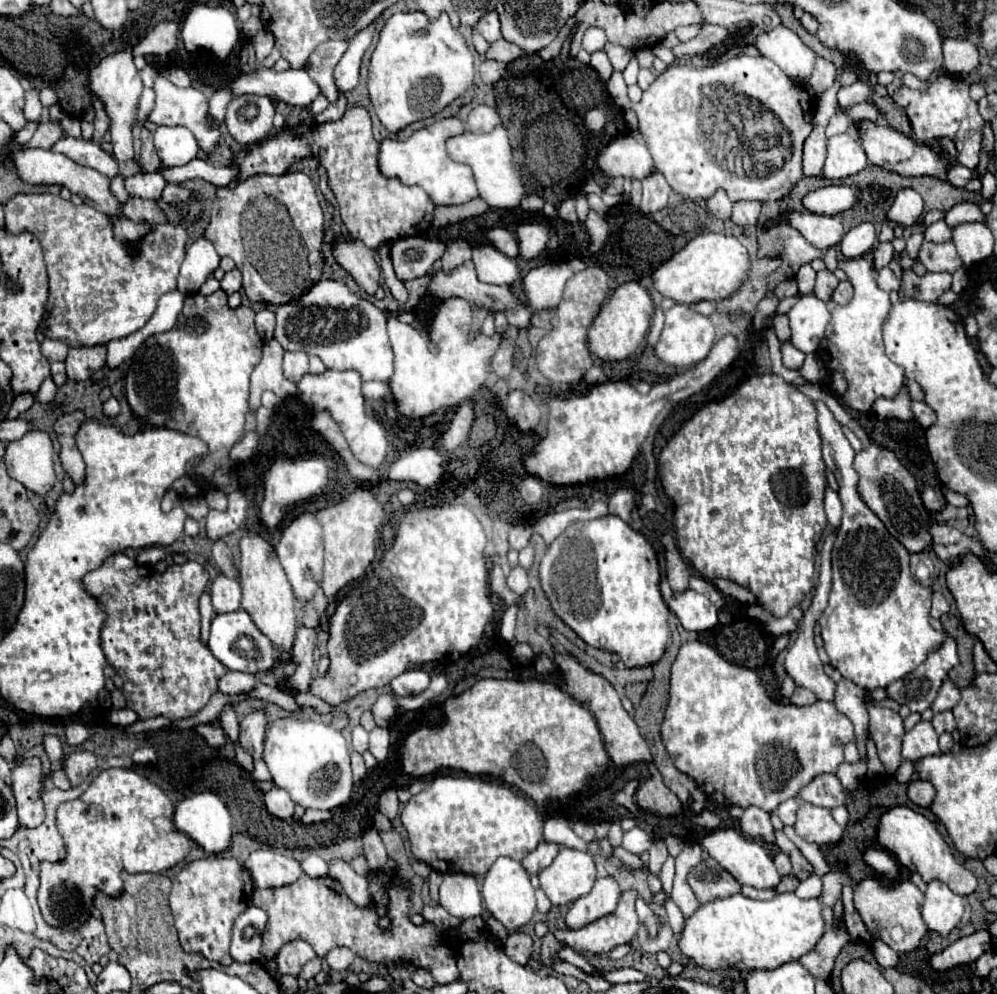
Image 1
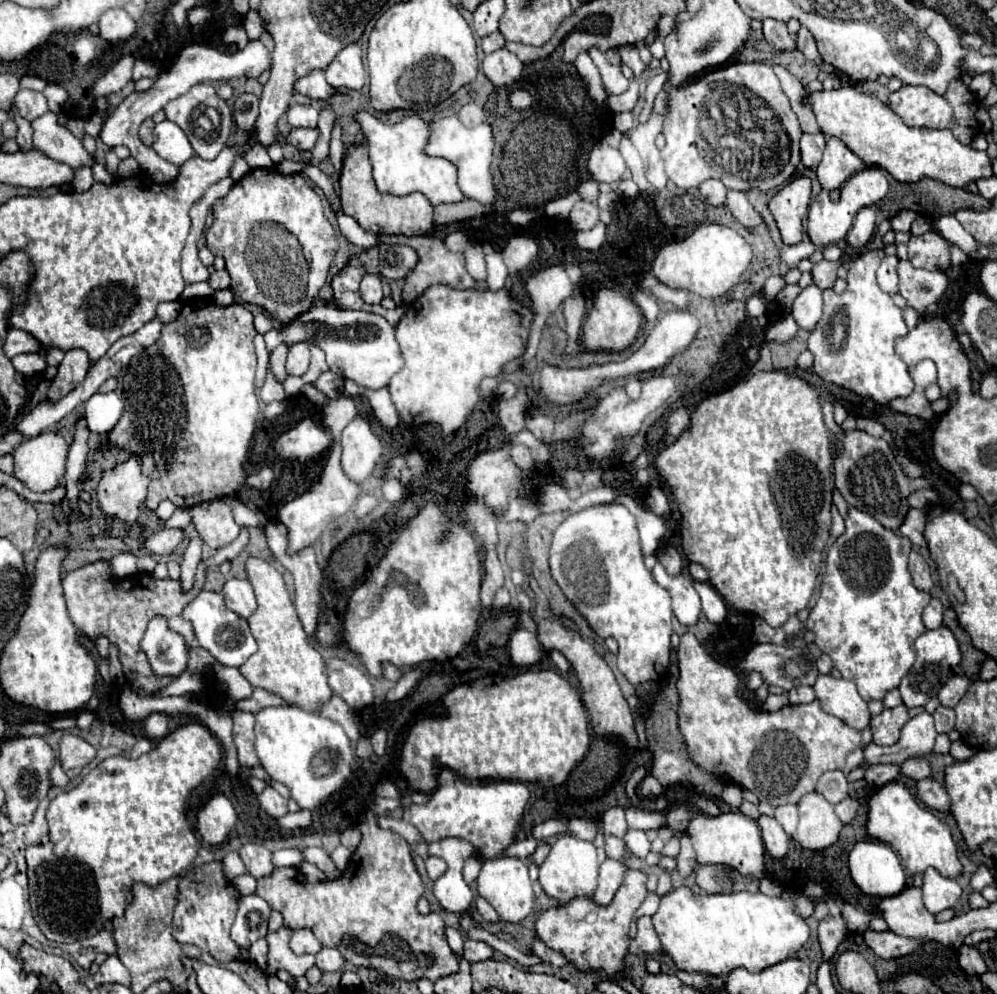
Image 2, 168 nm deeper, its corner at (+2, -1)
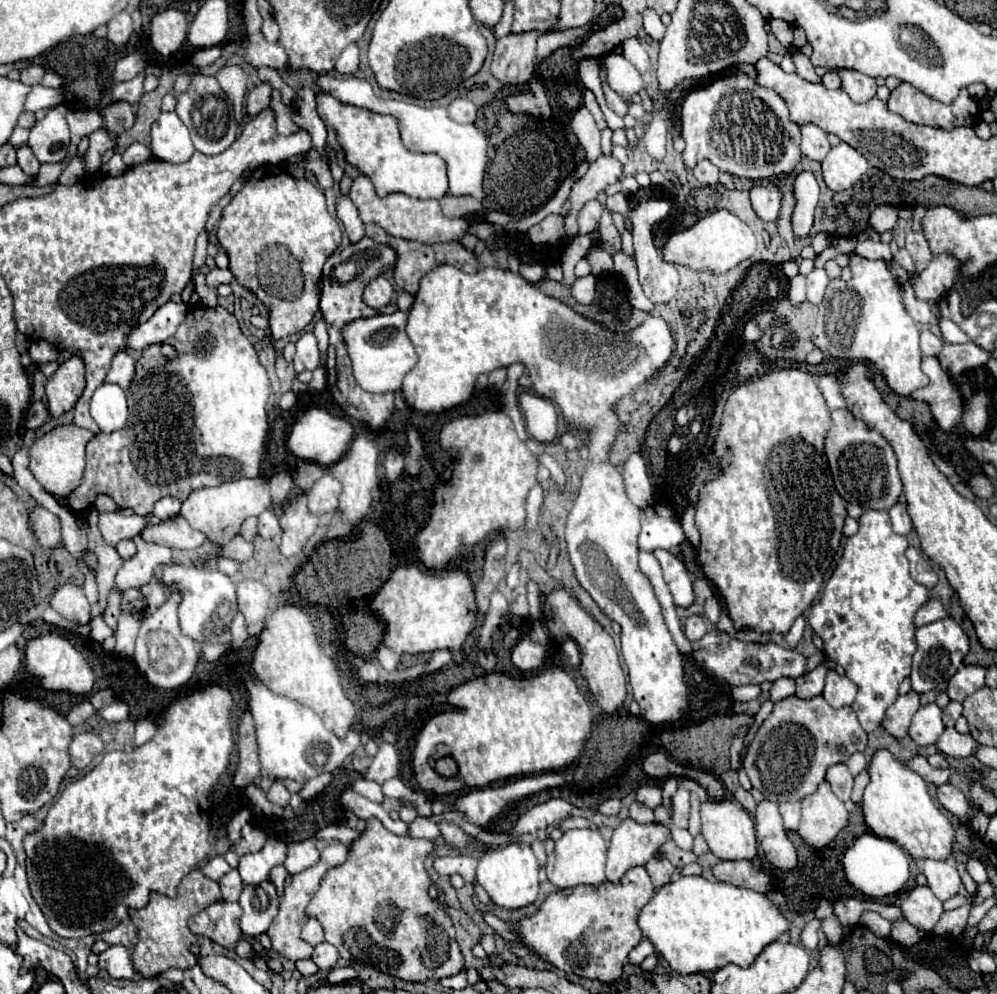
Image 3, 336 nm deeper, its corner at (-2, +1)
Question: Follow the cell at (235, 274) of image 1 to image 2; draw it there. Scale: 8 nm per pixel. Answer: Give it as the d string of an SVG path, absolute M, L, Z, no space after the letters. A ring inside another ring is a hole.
M213 271L209 277L209 285L217 291L217 289L229 289L231 279L227 275L227 271Z

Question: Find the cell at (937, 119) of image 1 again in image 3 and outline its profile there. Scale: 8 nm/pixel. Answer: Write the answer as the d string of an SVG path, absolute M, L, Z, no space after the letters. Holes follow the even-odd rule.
M901 83L897 89L891 91L891 97L887 101L889 111L901 115L905 121L917 123L917 125L931 125L931 127L941 127L941 129L955 129L955 127L975 127L981 119L981 107L979 103L969 95L967 89L963 89L957 99L949 105L931 99L929 95L925 95L923 91L919 91L917 87L909 85L909 83Z

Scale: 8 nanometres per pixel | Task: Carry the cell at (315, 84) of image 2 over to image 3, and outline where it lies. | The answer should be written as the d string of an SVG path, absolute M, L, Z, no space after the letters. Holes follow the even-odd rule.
M319 75L317 77L317 87L323 93L331 93L339 101L347 105L357 105L363 109L369 109L373 113L383 113L383 115L393 115L399 121L399 131L403 137L403 143L407 149L415 153L437 153L439 157L445 159L447 163L447 175L449 175L449 193L451 195L471 195L479 201L485 199L483 193L483 175L487 167L487 135L477 129L475 125L461 125L455 123L445 107L419 107L411 105L405 101L393 101L393 99L381 99L373 95L371 85L365 79L359 77L347 77L347 79L337 79L331 75Z

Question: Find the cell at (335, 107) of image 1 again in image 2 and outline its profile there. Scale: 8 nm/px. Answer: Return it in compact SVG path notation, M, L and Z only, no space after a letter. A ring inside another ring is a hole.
M291 129L285 139L287 143L291 143L293 147L297 147L299 151L311 151L315 147L319 131L317 129Z

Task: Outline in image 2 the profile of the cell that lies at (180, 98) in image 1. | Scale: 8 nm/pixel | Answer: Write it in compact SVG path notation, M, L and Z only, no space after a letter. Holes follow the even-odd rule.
M199 83L195 87L191 87L185 95L173 99L171 103L165 105L165 113L167 119L177 123L189 137L195 153L201 159L215 159L219 155L219 151L225 147L229 131L231 131L231 123L233 123L233 115L229 109L229 103L223 101L215 87L211 83Z

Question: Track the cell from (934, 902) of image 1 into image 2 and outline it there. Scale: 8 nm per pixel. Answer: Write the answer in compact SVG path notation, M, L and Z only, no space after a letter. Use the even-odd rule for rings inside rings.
M929 867L923 873L923 903L931 913L939 913L943 909L955 907L961 897L961 887L955 879L943 877L939 871Z

